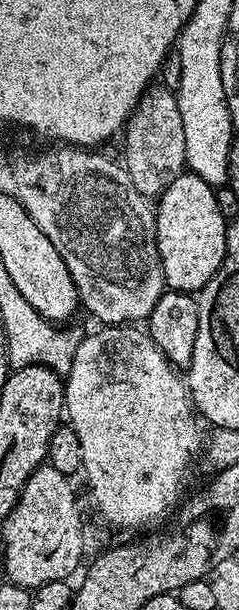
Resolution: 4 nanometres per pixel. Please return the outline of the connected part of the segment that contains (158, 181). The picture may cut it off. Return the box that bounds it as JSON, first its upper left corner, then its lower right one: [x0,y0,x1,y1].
[123,86,186,198]

